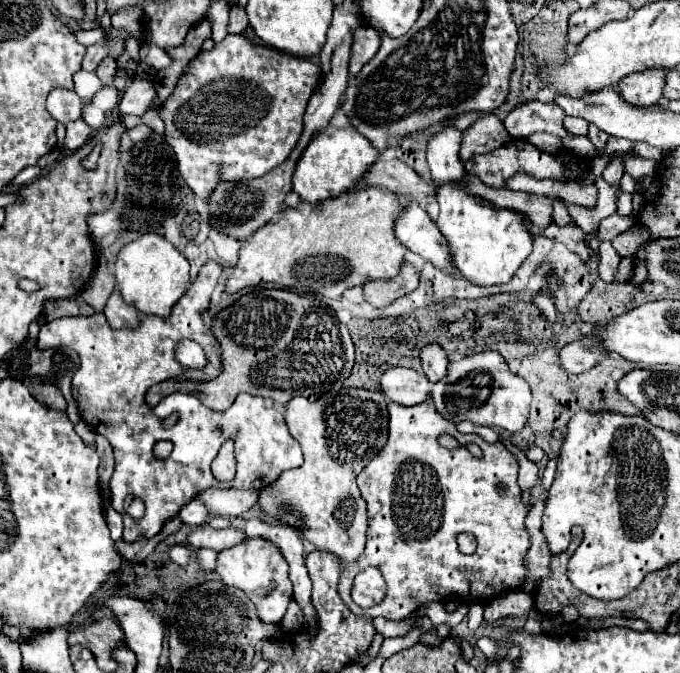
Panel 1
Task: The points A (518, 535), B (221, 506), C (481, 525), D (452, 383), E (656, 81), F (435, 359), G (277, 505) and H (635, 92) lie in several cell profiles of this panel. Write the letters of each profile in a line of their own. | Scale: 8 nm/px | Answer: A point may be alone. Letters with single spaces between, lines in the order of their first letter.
A C
B
D
E H
F
G

